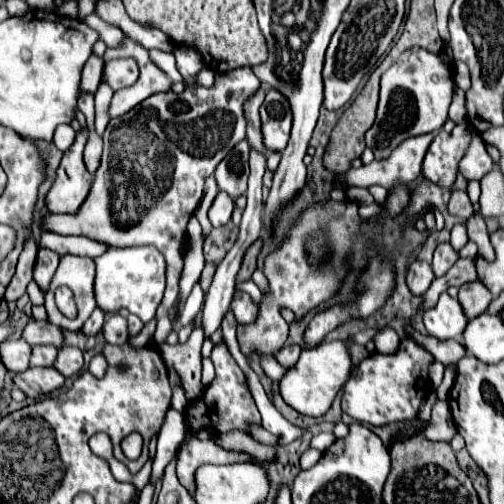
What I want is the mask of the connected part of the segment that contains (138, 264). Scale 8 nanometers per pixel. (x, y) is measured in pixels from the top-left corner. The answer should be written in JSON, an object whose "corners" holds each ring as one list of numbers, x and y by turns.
{"corners":[[154,246,138,248,108,248,102,256,94,258,96,278,94,278,94,298,96,306,106,314,116,314,126,308,130,314,136,314,144,324,148,324,154,314,160,298,164,294,166,262,164,256]]}

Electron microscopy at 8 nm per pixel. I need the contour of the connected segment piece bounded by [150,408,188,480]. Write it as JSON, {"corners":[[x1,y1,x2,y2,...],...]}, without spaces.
{"corners":[[170,408,168,414,166,414,166,420,164,420,164,426,160,428,160,434,158,434,158,450,156,450,156,458,154,458,154,464,152,464,150,480,162,478,164,468,176,456,186,434,188,434,188,426,186,426,184,412]]}

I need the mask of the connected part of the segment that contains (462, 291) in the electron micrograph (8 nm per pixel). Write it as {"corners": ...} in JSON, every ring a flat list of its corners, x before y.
{"corners":[[480,280,466,282,464,286,458,288,458,294,460,294,460,298,458,298,460,306,468,318,476,318,478,314,486,312,488,304,492,300,492,294]]}

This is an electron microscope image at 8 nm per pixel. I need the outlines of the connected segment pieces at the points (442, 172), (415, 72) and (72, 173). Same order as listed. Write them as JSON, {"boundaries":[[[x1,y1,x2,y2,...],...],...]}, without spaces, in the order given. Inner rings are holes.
{"boundaries":[[[466,122,454,126,450,134,440,130,428,148,428,154,422,164,422,174,434,184,450,188,458,172,458,162,464,156,472,136,474,132]],[[420,46,408,48,380,78,380,102,372,128,366,132,366,146,374,152,376,160,384,160,406,138,438,132,452,102,452,68,444,64,438,54]],[[88,128,78,130,74,144,62,156,56,180,46,196,46,206,54,214,76,214,90,192,92,174,86,170,82,160,86,140]]]}

